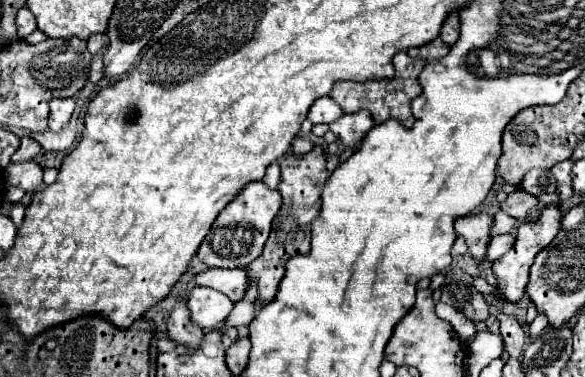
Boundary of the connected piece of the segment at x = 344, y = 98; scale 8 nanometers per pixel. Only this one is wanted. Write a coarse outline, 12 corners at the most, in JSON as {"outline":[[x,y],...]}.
{"outline":[[394,57],[396,75],[382,81],[336,81],[330,97],[344,113],[370,111],[406,129],[420,95],[426,61]]}

